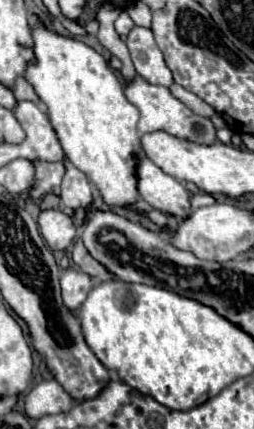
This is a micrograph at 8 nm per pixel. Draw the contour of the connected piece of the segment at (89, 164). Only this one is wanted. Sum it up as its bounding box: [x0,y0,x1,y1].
[24,16,142,208]

